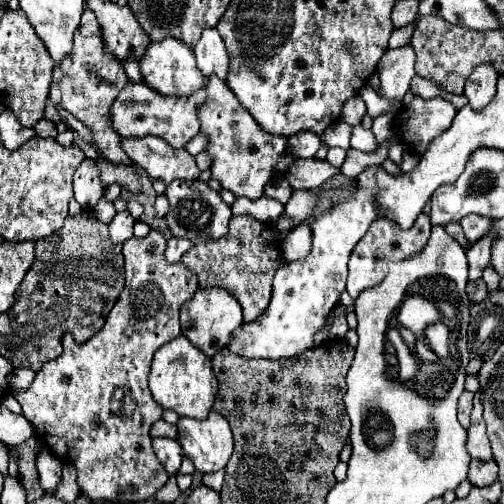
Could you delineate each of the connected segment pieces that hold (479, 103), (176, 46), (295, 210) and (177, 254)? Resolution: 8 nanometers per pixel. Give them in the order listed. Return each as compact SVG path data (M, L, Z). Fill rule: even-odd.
M480 65L472 71L472 75L466 81L464 95L468 97L468 103L474 109L482 109L490 103L496 91L496 79L498 79L498 73L496 69L492 69L492 65Z
M172 37L150 43L146 53L140 57L138 65L140 65L140 73L142 73L144 83L164 95L170 95L170 97L174 97L174 95L176 97L190 97L192 93L196 93L204 85L204 75L200 73L200 69L196 69L192 49Z
M294 189L290 201L286 203L284 215L288 215L290 219L294 219L296 223L310 217L312 209L316 205L316 191L302 191L302 189Z
M172 237L170 241L168 241L168 249L166 249L166 261L168 263L178 263L180 261L180 257L188 251L192 247L192 241L188 241L188 239L176 239L176 237Z

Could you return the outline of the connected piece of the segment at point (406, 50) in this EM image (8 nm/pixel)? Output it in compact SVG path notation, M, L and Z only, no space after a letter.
M404 45L400 49L388 49L380 59L380 95L388 99L402 99L410 89L410 79L414 77L414 49L412 45Z

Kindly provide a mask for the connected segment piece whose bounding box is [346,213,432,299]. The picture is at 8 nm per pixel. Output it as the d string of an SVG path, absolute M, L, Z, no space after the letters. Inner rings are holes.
M421 213L416 219L414 225L410 229L400 229L400 225L396 225L394 221L380 217L376 219L366 237L362 237L358 241L358 245L354 247L350 261L348 261L348 281L346 281L346 291L352 299L356 299L364 289L376 285L376 281L382 281L386 277L386 265L388 261L402 261L410 255L420 253L426 247L426 241L430 237L430 217L428 214Z

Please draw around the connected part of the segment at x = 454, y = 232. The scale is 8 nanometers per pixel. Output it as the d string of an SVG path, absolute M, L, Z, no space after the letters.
M450 221L450 223L446 223L446 225L444 225L444 229L446 229L446 231L448 231L448 233L450 233L450 235L452 235L452 237L454 237L462 247L464 247L464 249L470 245L470 243L466 241L466 237L464 237L464 233L462 233L462 229L460 229L460 225L458 225L458 223Z

